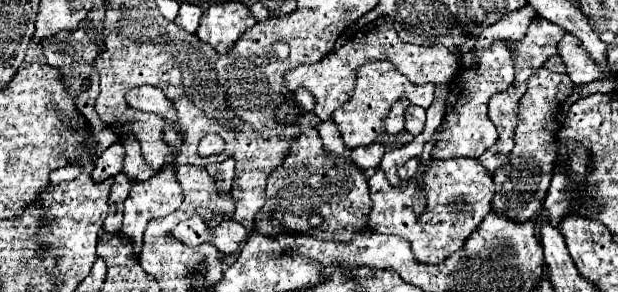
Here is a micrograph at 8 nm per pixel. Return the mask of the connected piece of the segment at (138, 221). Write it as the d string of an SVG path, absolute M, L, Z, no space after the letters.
M164 164L164 168L150 180L146 182L138 182L132 186L126 202L124 202L124 226L122 226L122 234L130 240L132 244L132 256L138 259L142 249L142 232L148 224L150 218L162 218L168 216L180 208L182 204L182 190L176 182L176 174L174 174L174 164Z

